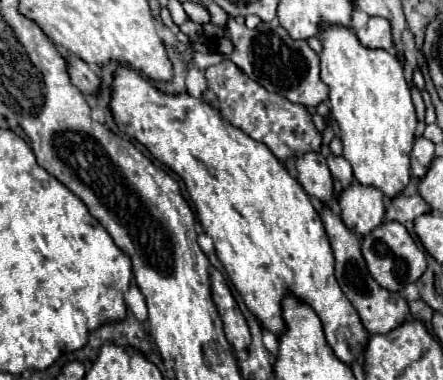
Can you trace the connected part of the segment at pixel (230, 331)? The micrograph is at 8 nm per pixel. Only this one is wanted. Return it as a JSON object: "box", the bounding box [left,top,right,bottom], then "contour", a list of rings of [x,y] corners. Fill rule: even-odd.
{"box":[210,269,250,351],"contour":[[[212,269],[210,279],[212,279],[212,299],[222,317],[226,339],[234,347],[234,351],[242,351],[250,345],[250,331],[248,331],[246,319],[238,309],[222,273],[218,269]]]}

